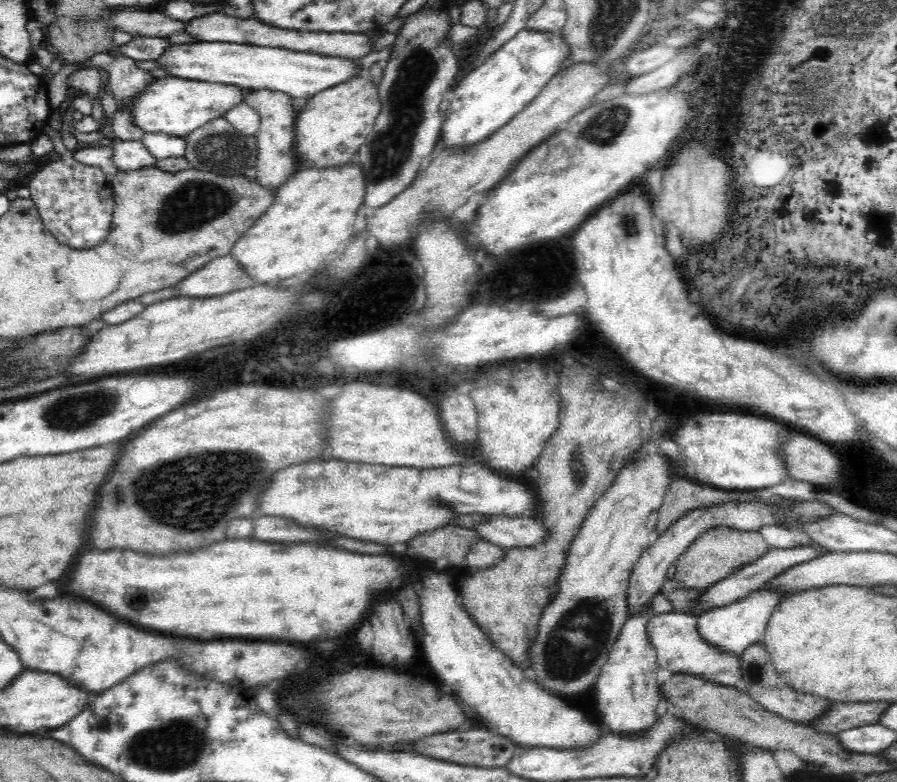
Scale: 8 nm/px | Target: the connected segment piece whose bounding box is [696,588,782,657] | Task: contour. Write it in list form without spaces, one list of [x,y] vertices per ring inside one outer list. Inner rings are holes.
[[[766,588],[755,591],[734,604],[726,605],[724,608],[716,608],[697,616],[696,632],[712,648],[739,657],[751,644],[762,640],[768,619],[774,607],[782,600],[781,597],[782,595],[772,593],[772,591],[768,593]]]

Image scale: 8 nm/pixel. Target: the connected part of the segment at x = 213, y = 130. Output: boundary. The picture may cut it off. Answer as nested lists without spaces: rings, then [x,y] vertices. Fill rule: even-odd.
[[[214,119],[190,132],[185,138],[185,158],[192,169],[212,172],[217,175],[240,175],[248,168],[255,168],[257,159],[257,140],[242,136],[226,120]]]

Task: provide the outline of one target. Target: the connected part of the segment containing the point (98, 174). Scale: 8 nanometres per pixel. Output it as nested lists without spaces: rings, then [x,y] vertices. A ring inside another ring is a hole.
[[[66,152],[64,160],[42,167],[30,180],[28,188],[44,226],[60,244],[74,250],[96,248],[110,230],[114,193],[105,186],[101,168],[80,164],[72,155]]]

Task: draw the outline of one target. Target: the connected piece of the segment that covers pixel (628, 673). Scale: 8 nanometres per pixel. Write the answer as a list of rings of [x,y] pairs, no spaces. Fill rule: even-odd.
[[[650,606],[638,616],[627,618],[618,640],[610,651],[610,658],[602,667],[596,682],[592,686],[595,693],[597,709],[594,716],[603,728],[609,729],[614,736],[640,736],[648,728],[658,724],[658,704],[660,691],[658,685],[658,668],[655,650],[650,646],[645,626],[650,618]]]

